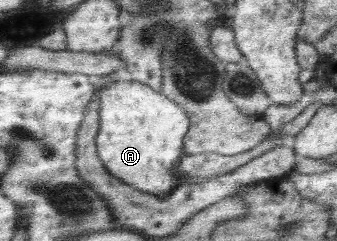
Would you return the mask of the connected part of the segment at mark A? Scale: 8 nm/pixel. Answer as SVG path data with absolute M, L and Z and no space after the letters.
M122 77L118 82L100 91L99 132L95 137L99 158L107 172L141 192L164 198L179 185L177 177L173 175L173 168L181 156L186 154L183 138L189 127L189 117L185 114L185 110L149 86L125 81Z

